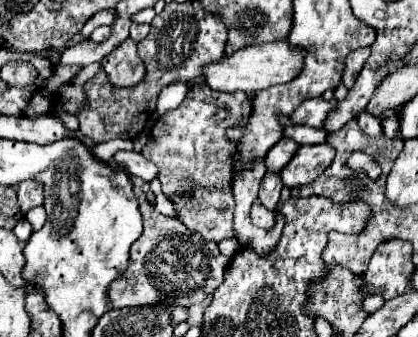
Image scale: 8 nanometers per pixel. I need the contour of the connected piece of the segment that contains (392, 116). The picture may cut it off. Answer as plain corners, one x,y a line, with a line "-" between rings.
398,108
392,110
384,110
382,114
382,132
386,138
394,140
394,138
402,138
398,134

